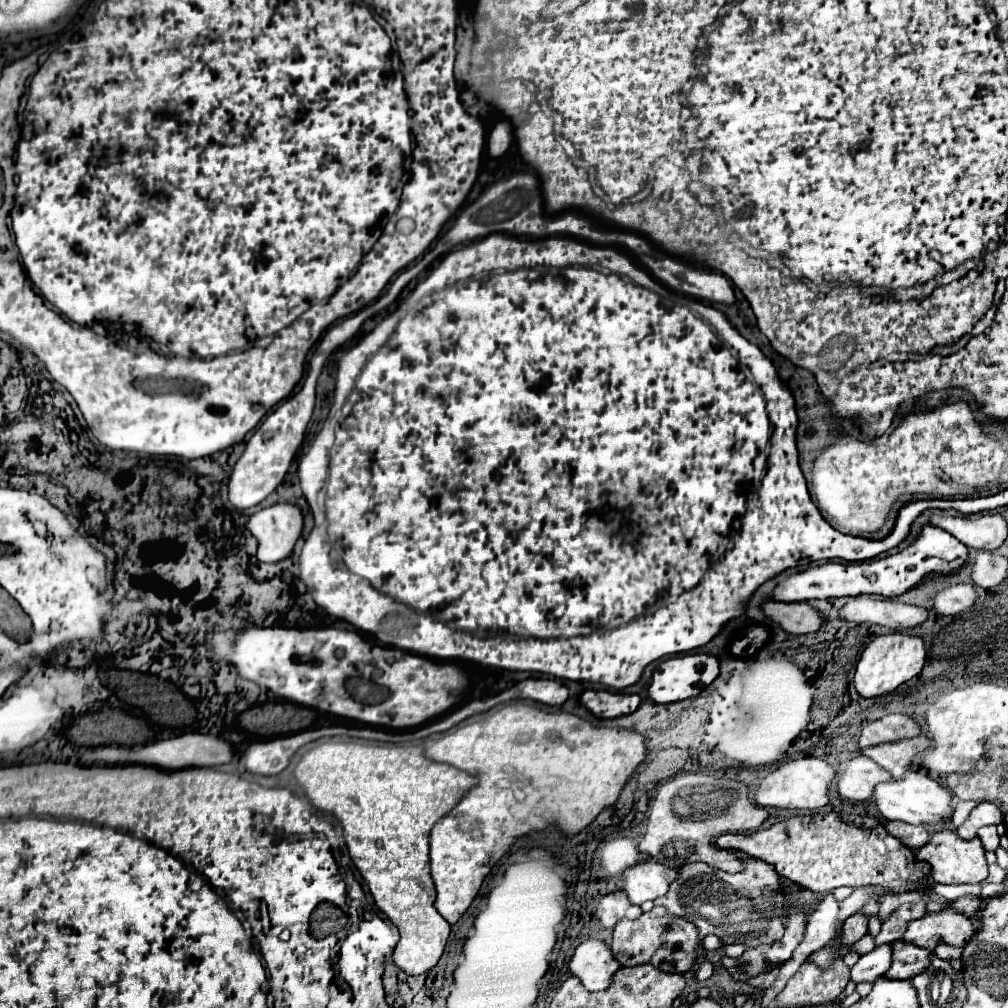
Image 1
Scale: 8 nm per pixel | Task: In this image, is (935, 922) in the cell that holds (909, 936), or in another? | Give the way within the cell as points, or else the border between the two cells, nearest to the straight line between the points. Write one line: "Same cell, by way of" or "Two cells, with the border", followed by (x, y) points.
Same cell, by way of (922, 932)

